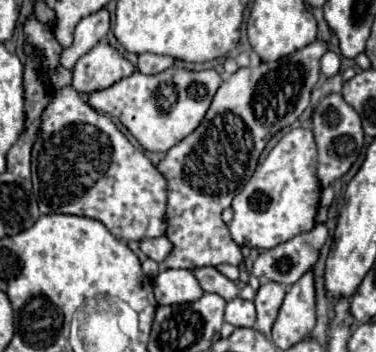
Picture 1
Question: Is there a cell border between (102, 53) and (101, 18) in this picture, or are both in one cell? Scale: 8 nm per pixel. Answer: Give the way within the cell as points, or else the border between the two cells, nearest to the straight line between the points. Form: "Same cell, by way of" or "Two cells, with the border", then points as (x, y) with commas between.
Two cells, with the border (72, 71), (81, 56), (87, 54), (100, 41), (105, 40)

